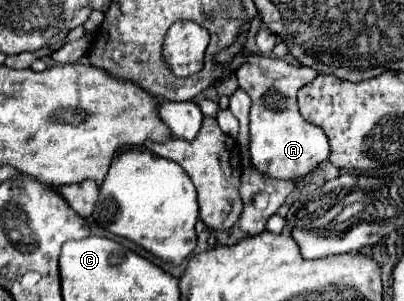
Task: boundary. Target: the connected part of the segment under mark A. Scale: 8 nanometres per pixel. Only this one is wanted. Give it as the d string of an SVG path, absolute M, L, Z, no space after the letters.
M245 50L247 62L239 68L237 80L251 100L249 152L259 174L277 180L299 180L329 158L329 140L325 132L307 122L297 106L297 90L315 78L313 68L293 66L275 56L253 54Z

